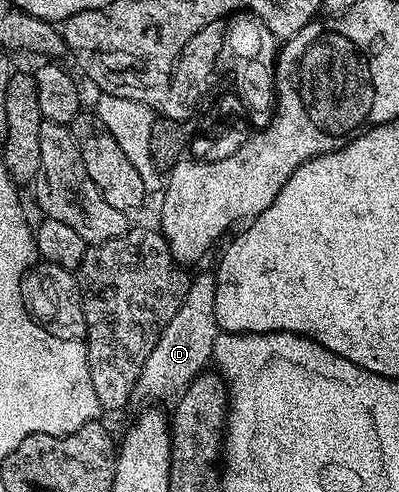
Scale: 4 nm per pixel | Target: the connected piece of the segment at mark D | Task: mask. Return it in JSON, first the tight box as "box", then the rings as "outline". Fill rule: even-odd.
{"box":[134,274,219,398],"outline":[[[198,274],[190,282],[190,287],[181,295],[178,311],[168,328],[156,340],[152,356],[148,356],[146,366],[140,372],[140,380],[134,389],[134,398],[162,398],[169,390],[177,391],[194,381],[211,365],[214,345],[219,336],[216,320],[216,280],[214,274]]]}

